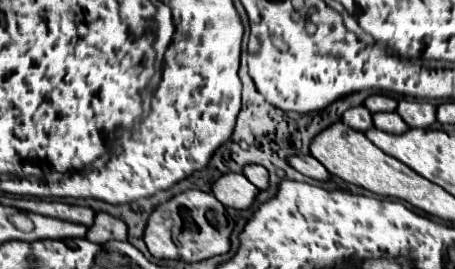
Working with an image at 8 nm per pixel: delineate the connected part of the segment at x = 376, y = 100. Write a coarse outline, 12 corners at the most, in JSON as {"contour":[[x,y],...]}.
{"contour":[[382,93],[370,95],[364,105],[370,113],[396,111],[396,99]]}

